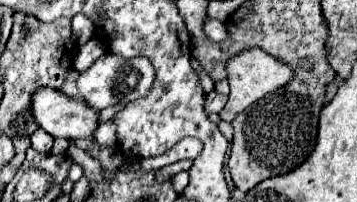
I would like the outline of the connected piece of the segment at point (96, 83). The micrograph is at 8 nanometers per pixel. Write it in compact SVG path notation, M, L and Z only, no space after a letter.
M103 54L89 70L79 74L77 88L79 88L79 96L87 106L91 106L93 110L103 110L109 106L127 104L131 100L143 98L143 94L151 90L153 78L155 78L155 70L151 68L151 62L147 58L125 60L117 54Z

